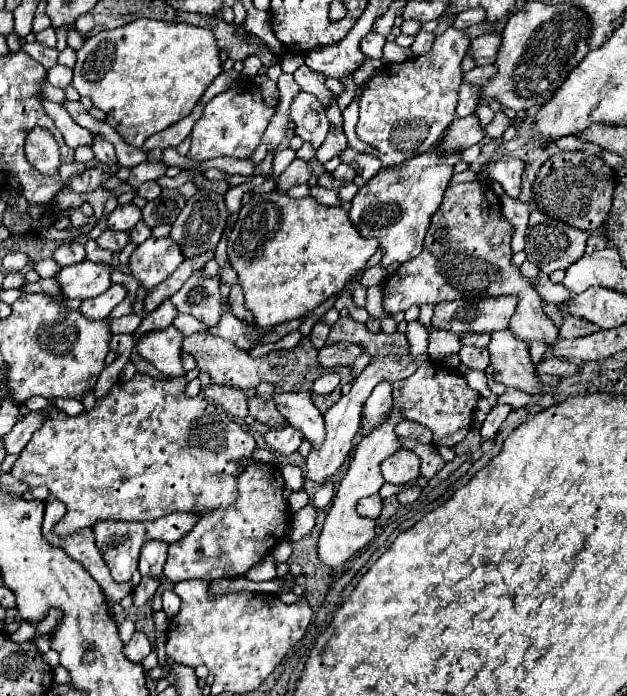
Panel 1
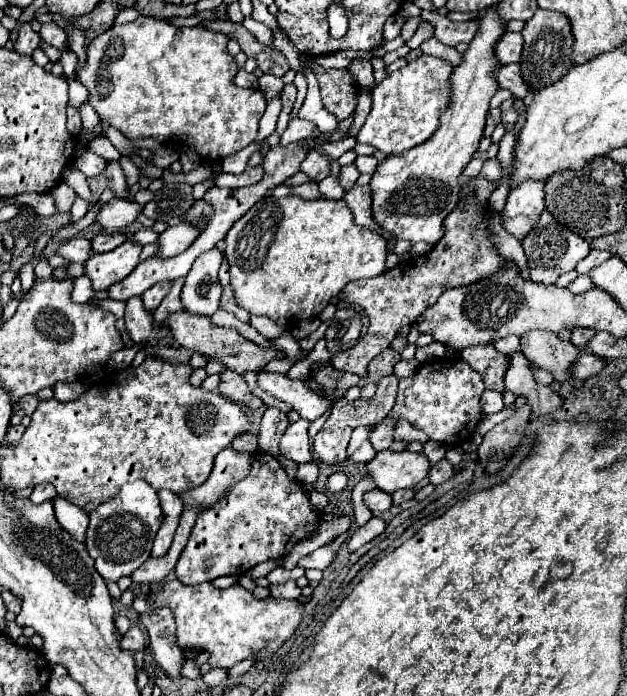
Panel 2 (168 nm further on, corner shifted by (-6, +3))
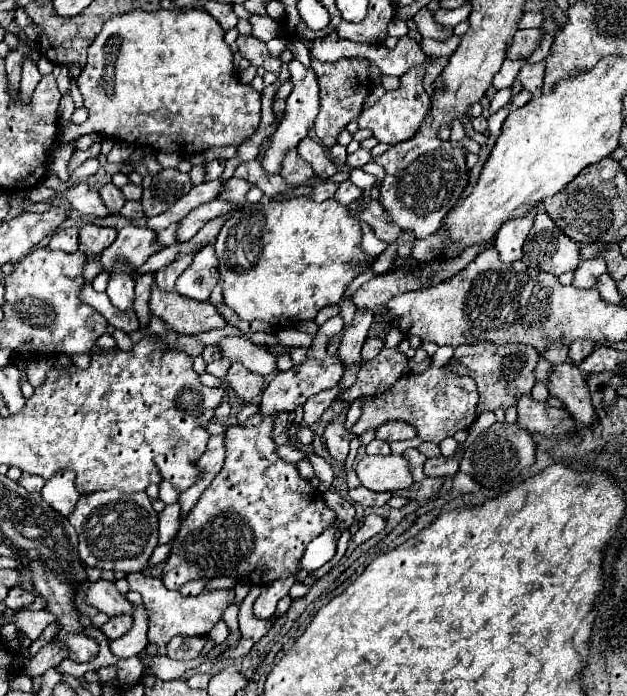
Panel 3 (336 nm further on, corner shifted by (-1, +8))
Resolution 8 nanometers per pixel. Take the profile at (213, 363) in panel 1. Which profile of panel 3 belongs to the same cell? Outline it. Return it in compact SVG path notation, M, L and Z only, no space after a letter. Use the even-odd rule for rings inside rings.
M153 283L151 287L151 313L159 317L169 329L179 335L197 335L215 327L225 327L217 309L205 301L191 301L177 291L163 291Z

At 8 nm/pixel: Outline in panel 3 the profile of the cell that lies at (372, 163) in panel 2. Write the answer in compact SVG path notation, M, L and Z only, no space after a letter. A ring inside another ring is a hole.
M357 149L353 155L347 155L347 165L353 169L353 167L363 167L365 163L371 161L371 153L367 149Z

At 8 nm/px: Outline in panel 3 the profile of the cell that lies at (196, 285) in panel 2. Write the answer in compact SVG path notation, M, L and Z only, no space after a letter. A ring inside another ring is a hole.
M209 243L195 255L189 269L185 269L185 273L177 279L175 291L195 301L207 301L217 281L217 257L213 253L213 245Z

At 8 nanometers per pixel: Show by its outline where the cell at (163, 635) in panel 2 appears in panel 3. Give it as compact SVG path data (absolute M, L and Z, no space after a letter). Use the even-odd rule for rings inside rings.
M99 579L97 583L91 583L85 591L85 603L95 607L101 613L113 615L113 613L129 613L133 615L131 603L115 589L115 583Z

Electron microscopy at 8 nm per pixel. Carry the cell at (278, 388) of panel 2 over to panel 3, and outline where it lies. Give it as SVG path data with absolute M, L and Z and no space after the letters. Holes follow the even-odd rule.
M223 337L217 345L225 359L239 361L257 375L269 377L277 373L275 355L267 347L257 345L247 337Z

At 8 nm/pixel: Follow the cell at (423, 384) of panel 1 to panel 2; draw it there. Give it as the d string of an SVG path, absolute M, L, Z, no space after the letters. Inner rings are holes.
M438 360L418 368L414 376L402 378L398 384L396 404L390 412L394 418L406 418L412 426L426 432L430 440L444 442L446 446L460 444L464 430L474 430L482 418L480 396L484 382L476 370L464 360Z

